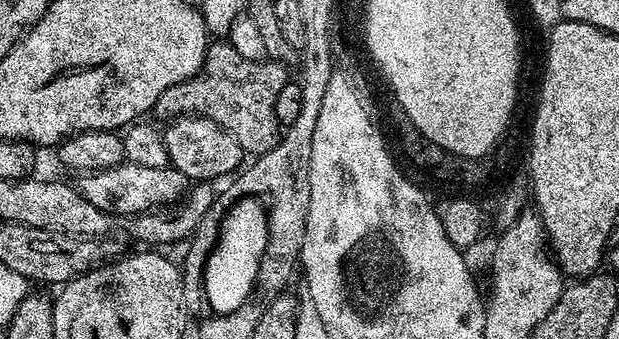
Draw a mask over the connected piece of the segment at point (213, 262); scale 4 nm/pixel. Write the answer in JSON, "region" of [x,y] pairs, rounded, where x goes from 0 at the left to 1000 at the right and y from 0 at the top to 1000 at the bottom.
{"region":[[[417,581],[388,584],[360,646],[355,684],[333,767],[328,864],[333,900],[349,929],[383,914],[409,858],[433,708],[433,622]]]}

